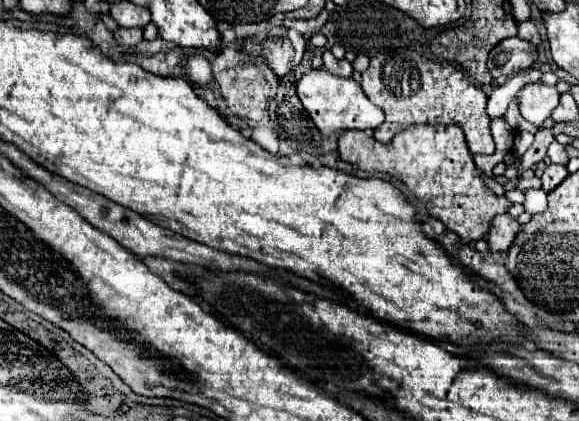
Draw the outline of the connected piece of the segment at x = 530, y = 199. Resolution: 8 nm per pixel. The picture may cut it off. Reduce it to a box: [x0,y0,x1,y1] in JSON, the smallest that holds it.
[525,189,547,213]

